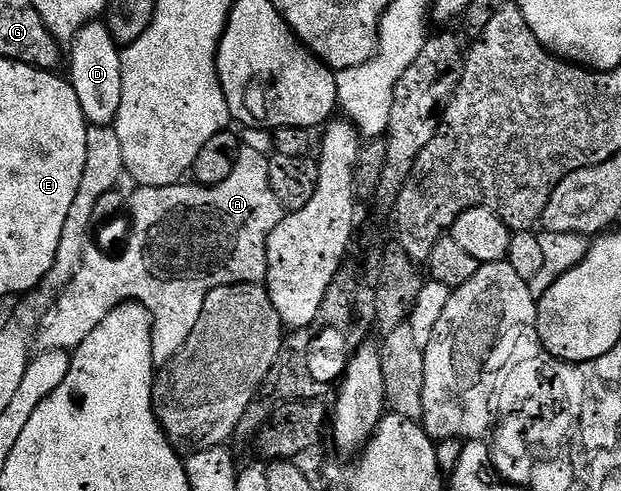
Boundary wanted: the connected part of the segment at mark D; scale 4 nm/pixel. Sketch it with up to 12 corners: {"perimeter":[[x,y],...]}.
{"perimeter":[[106,24],[70,42],[69,80],[91,125],[114,126],[121,49]]}

